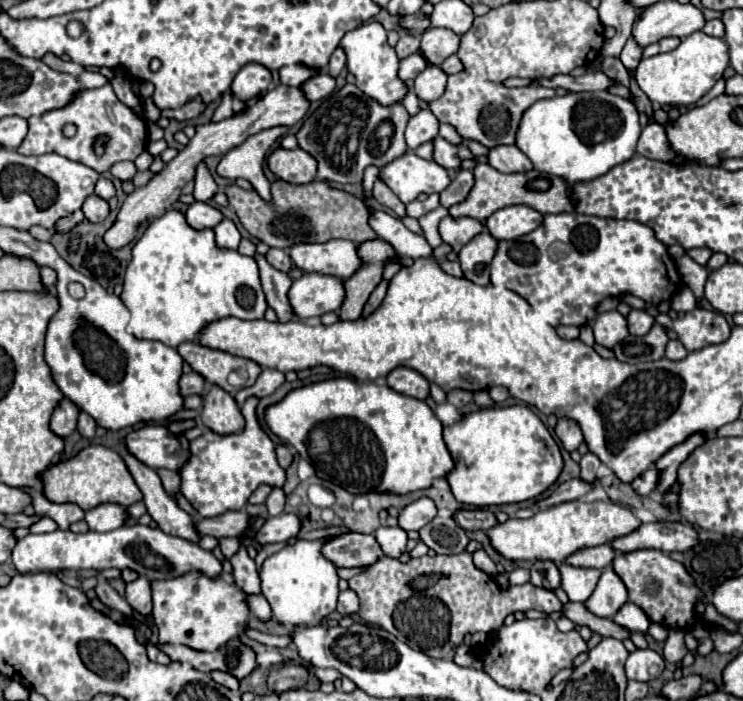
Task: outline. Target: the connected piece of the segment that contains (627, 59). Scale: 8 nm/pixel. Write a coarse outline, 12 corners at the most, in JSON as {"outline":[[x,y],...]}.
{"outline":[[628,38],[620,60],[634,70],[642,60],[642,46]]}

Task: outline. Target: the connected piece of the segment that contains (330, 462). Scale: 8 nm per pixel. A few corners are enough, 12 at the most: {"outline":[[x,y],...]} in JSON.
{"outline":[[332,378],[266,424],[356,496],[456,466],[430,406]]}

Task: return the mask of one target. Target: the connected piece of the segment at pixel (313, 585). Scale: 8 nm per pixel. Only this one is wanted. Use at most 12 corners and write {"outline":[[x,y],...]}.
{"outline":[[332,538],[298,540],[266,558],[274,618],[316,624],[336,610]]}

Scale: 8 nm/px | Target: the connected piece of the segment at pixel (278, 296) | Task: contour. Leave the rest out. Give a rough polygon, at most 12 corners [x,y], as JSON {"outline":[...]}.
{"outline":[[264,256],[254,258],[268,306],[278,322],[294,320],[288,302],[292,278],[272,268]]}

